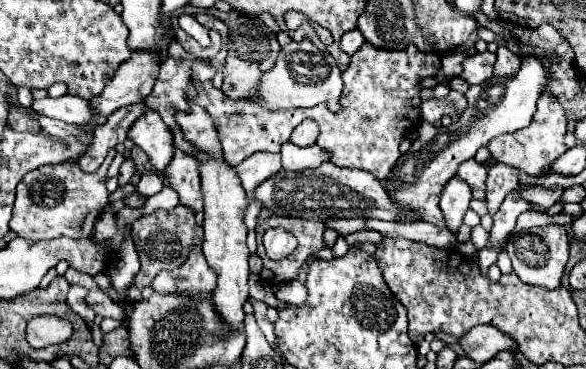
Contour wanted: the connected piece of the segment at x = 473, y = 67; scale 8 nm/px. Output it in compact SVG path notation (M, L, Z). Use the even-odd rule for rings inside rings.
M488 50L486 52L476 52L464 62L462 78L468 84L484 84L484 82L492 80L494 62L496 62L496 54L494 52L488 52Z

